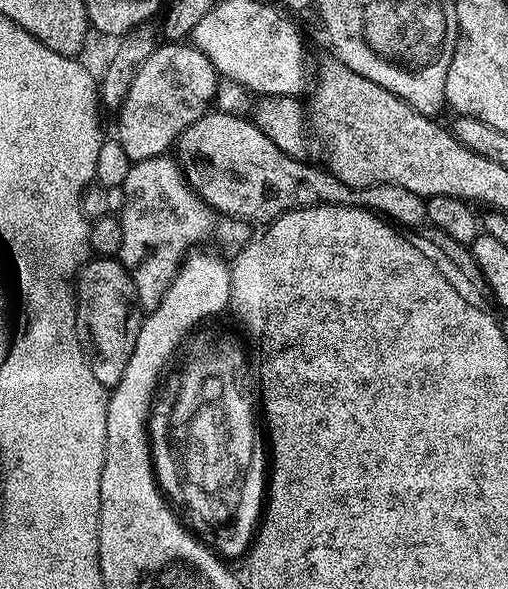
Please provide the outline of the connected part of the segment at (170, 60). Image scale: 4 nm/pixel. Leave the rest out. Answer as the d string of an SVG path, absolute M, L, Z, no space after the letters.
M165 42L137 68L117 116L115 138L134 162L166 155L191 125L210 111L219 77L212 62L189 42Z

